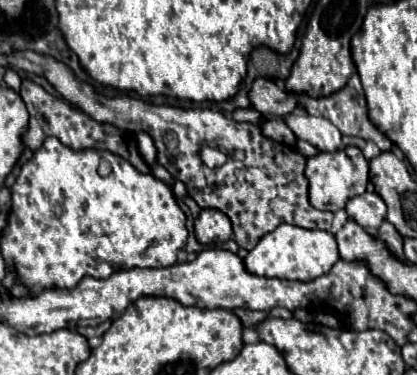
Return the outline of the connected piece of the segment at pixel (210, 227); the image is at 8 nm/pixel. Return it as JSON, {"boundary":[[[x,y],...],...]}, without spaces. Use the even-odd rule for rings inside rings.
{"boundary":[[[204,209],[194,223],[194,231],[202,245],[218,247],[232,239],[232,223],[228,223],[228,217],[218,209]]]}

